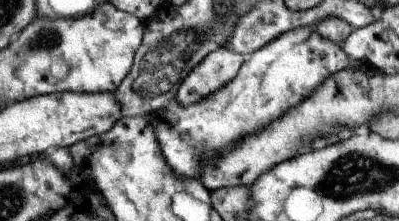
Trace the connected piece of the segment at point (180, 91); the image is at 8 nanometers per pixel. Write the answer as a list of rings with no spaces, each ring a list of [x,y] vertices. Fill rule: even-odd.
[[[226,47],[209,52],[185,76],[177,87],[173,100],[181,106],[191,106],[207,98],[209,94],[215,94],[221,86],[235,78],[239,66],[245,59],[246,56]]]

